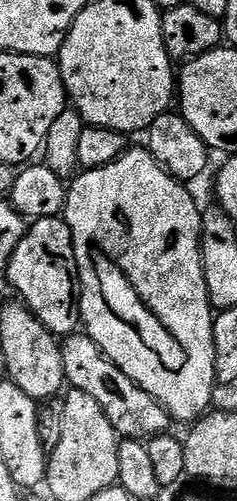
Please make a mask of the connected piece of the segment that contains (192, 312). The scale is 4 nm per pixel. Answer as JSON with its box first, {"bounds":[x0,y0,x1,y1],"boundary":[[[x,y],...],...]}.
{"bounds":[65,148,217,424],"boundary":[[[129,148],[117,160],[105,164],[101,168],[83,170],[80,178],[70,183],[67,192],[67,208],[65,221],[71,230],[71,242],[75,246],[76,266],[79,269],[79,281],[81,283],[81,322],[85,332],[101,348],[101,352],[129,380],[136,382],[141,389],[149,392],[157,404],[167,409],[168,414],[176,423],[187,422],[194,424],[208,413],[211,406],[213,390],[217,385],[215,380],[215,353],[213,352],[213,324],[215,314],[209,300],[209,292],[205,284],[205,272],[203,271],[203,214],[195,203],[195,198],[190,194],[184,183],[178,182],[176,178],[165,167],[156,160],[151,151],[146,148]]]}

